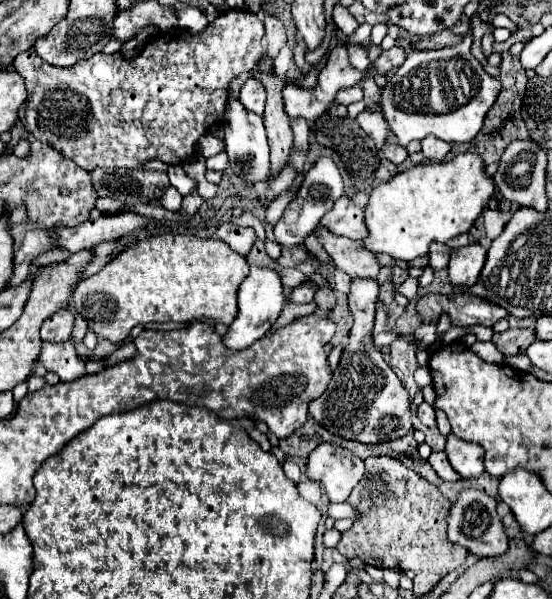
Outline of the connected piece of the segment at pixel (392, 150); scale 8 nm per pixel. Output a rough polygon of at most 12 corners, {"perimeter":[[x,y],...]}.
{"perimeter":[[385,144],[381,150],[395,166],[405,162],[407,150],[399,144]]}

